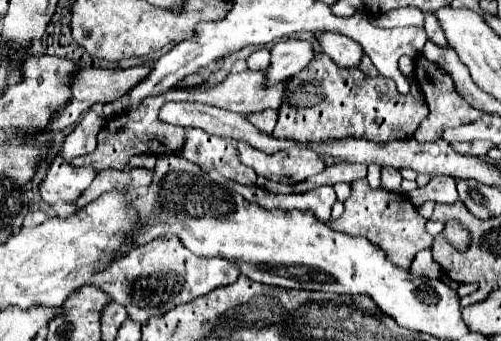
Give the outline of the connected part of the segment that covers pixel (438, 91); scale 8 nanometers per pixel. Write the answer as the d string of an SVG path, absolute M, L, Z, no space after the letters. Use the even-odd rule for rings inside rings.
M418 58L416 62L416 68L414 68L414 76L416 76L416 82L418 86L422 88L424 92L424 98L426 98L426 104L430 108L430 114L426 120L420 122L418 130L414 132L414 138L418 138L418 142L426 142L426 140L434 140L440 136L440 132L444 128L454 128L454 126L462 126L462 124L468 124L476 118L482 116L482 112L476 112L456 90L454 90L454 82L452 78L440 70L434 62L428 62L426 58Z

